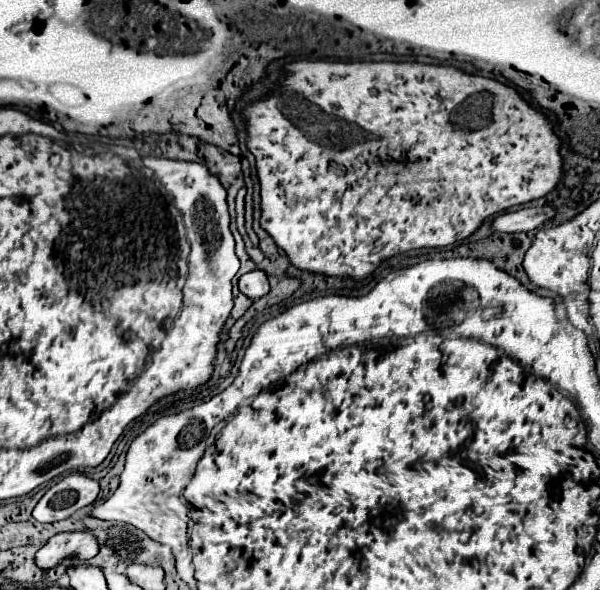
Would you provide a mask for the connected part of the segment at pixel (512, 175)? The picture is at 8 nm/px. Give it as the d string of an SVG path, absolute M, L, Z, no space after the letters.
M296 61L296 63L290 63L286 65L286 73L288 77L282 79L278 83L278 89L266 97L264 101L260 103L254 103L250 105L244 115L248 119L248 149L254 153L256 157L256 167L258 167L258 179L260 179L260 185L262 185L262 227L272 235L272 239L276 241L276 245L280 249L284 249L292 261L294 267L298 267L300 270L310 271L314 273L324 273L324 275L338 275L338 277L352 277L352 279L362 279L366 275L370 275L374 269L376 269L376 263L380 265L384 259L396 255L396 253L404 253L404 251L410 251L410 249L422 249L422 247L444 247L450 245L450 243L456 243L456 241L462 241L466 239L470 233L474 233L478 229L478 225L492 217L494 213L498 211L506 211L514 205L522 205L522 203L528 203L528 201L534 201L534 199L540 199L544 197L548 191L552 191L556 187L556 183L562 179L562 157L558 153L560 149L560 139L554 135L548 119L538 113L536 109L532 109L514 89L494 81L494 79L486 79L486 77L480 77L480 75L466 75L458 69L452 69L452 67L446 67L446 65L424 65L424 63L342 63L342 61Z

